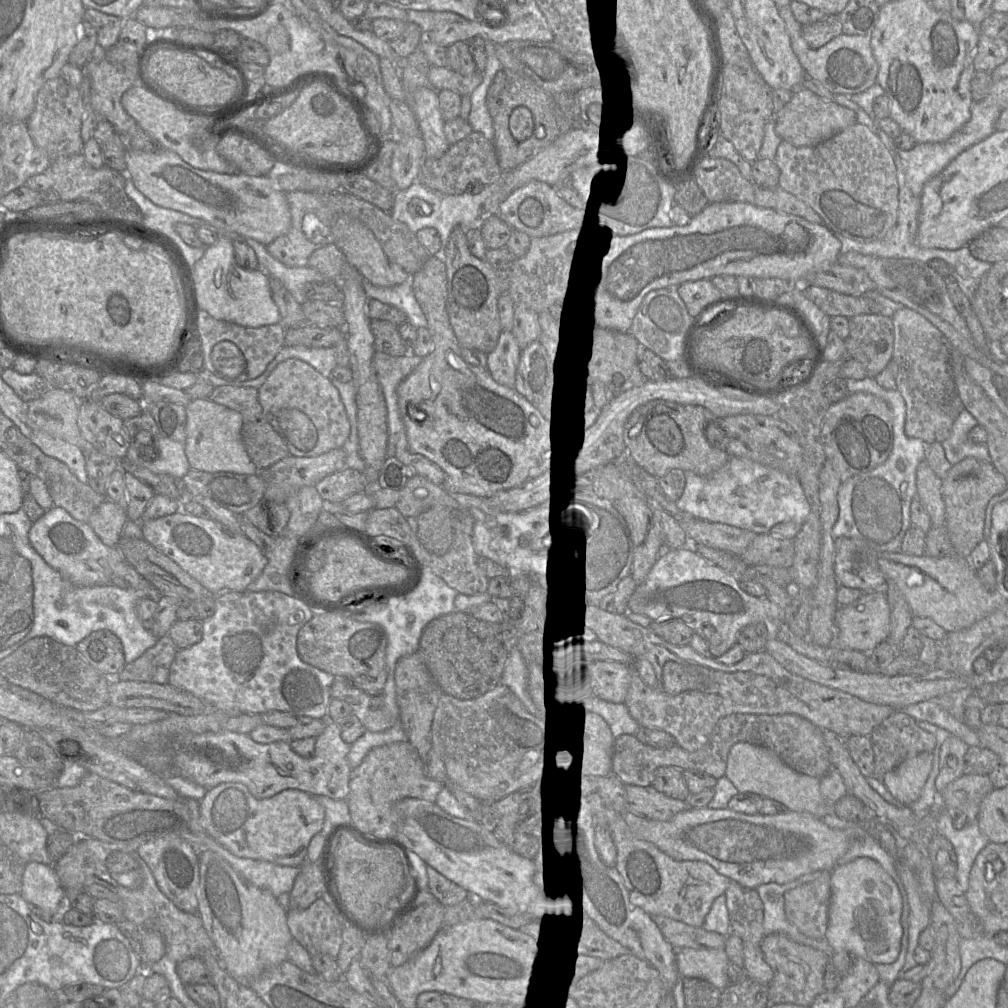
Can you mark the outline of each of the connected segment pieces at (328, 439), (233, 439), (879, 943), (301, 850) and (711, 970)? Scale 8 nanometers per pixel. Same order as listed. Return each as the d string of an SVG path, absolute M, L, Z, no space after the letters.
M295 358L279 363L258 389L267 422L294 457L315 457L342 448L350 435L350 423L338 390L309 364Z
M210 399L191 400L186 406L186 439L183 444L190 468L209 473L256 474L257 469L247 454L241 430L239 412Z
M856 858L831 870L831 896L825 939L832 950L844 950L873 964L893 963L899 955L903 928L900 923L902 896L892 877L870 858Z
M238 782L207 789L199 811L206 833L233 855L291 867L305 862L309 842L324 828L325 821L324 807L309 793L285 789L270 798L256 799Z
M681 948L676 951L680 977L701 978L722 990L729 983L725 967L729 958L724 949Z

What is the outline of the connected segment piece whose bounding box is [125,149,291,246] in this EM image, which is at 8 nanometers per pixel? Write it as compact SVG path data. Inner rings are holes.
M168 149L155 153L127 150L125 161L127 176L150 201L202 219L219 233L237 233L267 246L290 229L286 193L268 175L222 174L197 169Z

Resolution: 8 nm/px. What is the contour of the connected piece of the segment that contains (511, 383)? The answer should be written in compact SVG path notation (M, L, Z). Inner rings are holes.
M502 330L497 346L487 354L487 370L497 383L515 389L520 352L512 331Z

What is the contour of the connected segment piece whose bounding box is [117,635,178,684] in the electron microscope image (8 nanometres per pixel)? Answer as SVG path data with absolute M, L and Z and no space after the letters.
M168 635L163 636L139 658L126 664L117 678L120 681L168 684L170 666L177 651L172 639Z

